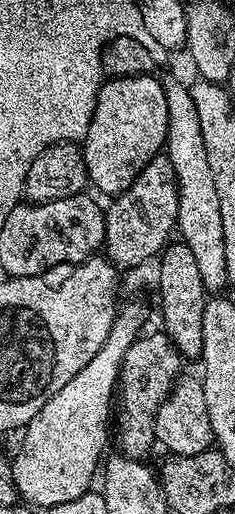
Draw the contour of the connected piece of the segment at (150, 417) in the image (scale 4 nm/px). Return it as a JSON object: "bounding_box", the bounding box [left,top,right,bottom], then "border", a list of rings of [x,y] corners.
{"bounding_box":[116,332,184,459],"border":[[[164,332],[143,333],[124,352],[122,367],[118,373],[116,387],[116,430],[117,449],[127,458],[145,459],[150,449],[155,449],[156,412],[169,396],[170,390],[183,373],[184,359],[172,340]]]}

